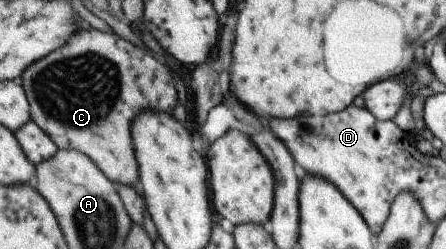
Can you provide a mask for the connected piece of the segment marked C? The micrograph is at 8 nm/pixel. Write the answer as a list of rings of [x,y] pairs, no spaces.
[[[91,29],[81,30],[61,48],[29,66],[20,82],[28,92],[32,106],[32,120],[49,134],[60,150],[76,149],[88,155],[116,184],[137,185],[140,165],[136,145],[131,137],[131,123],[145,107],[173,111],[177,105],[177,91],[169,66],[159,63],[153,55],[135,47],[133,43],[116,35]]]

